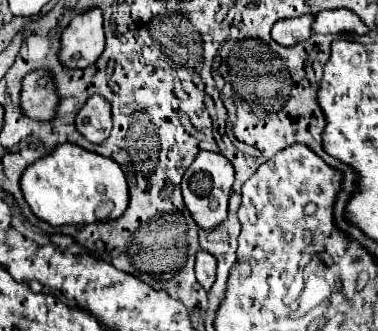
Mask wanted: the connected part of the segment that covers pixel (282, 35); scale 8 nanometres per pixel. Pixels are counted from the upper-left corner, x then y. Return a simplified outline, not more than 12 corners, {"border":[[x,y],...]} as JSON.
{"border":[[313,16],[277,20],[271,38],[281,46],[303,42]]}

